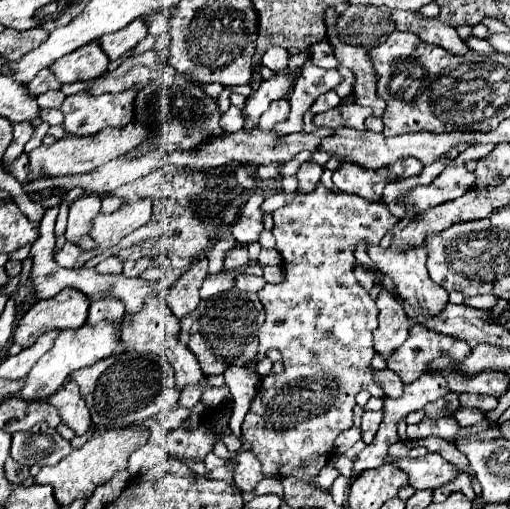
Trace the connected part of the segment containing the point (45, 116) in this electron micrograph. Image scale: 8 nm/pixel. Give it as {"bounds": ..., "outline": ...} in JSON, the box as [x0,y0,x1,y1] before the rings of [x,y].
{"bounds":[41,109,63,125],"outline":[[[41,109],[41,119],[47,125],[61,125],[63,123],[63,113],[59,109]]]}

